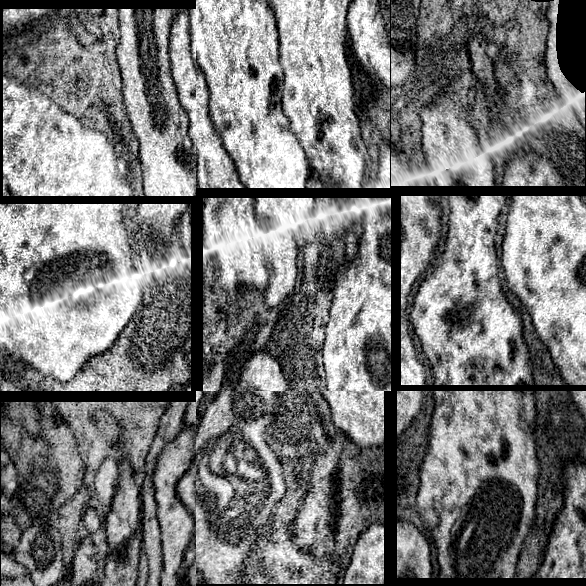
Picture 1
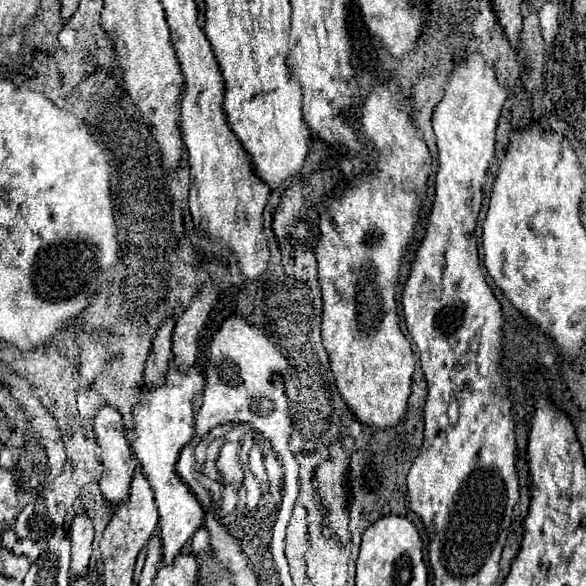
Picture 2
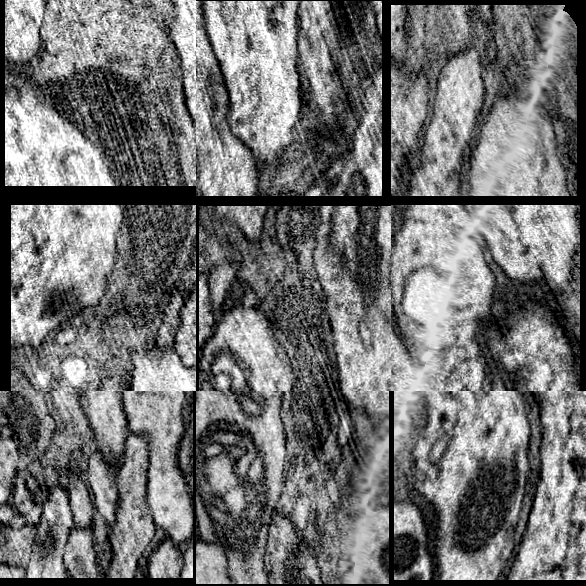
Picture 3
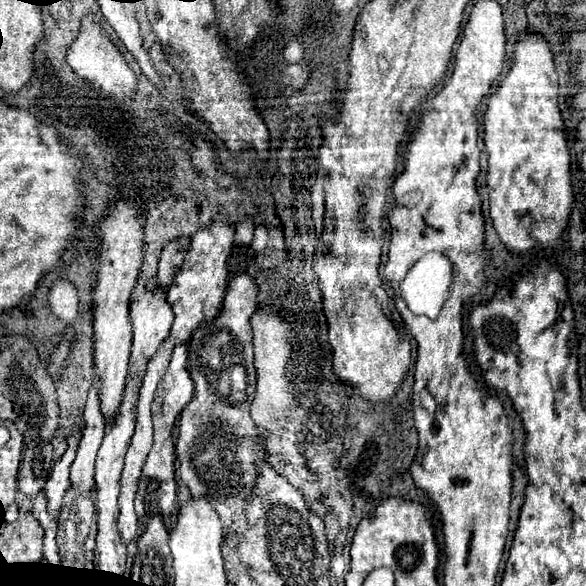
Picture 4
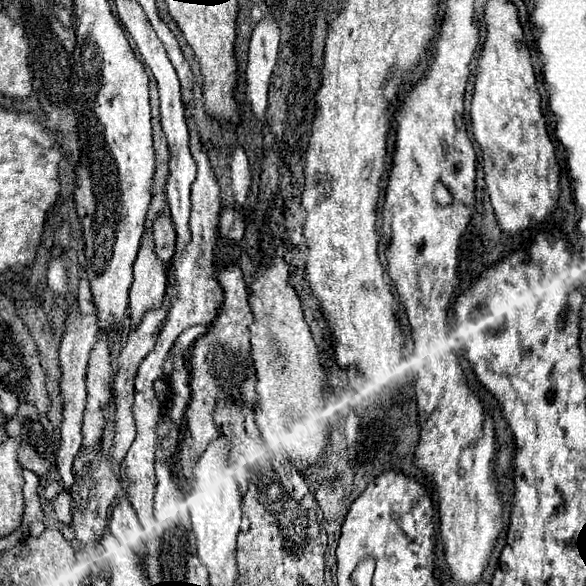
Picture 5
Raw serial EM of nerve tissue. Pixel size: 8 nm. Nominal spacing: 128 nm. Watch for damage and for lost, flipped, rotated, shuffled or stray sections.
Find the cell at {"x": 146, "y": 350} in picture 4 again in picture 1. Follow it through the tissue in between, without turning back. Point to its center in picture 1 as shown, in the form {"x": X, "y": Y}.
{"x": 177, "y": 527}

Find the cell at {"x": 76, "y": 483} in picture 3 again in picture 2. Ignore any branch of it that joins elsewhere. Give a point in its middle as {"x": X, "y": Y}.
{"x": 81, "y": 527}

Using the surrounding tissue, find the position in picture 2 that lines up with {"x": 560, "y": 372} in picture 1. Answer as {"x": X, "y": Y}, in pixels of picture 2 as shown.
{"x": 548, "y": 362}

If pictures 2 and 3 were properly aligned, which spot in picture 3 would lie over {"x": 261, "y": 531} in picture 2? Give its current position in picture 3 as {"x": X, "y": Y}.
{"x": 251, "y": 556}

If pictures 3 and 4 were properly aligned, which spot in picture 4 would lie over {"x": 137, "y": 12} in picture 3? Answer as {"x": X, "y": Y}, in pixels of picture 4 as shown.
{"x": 128, "y": 36}

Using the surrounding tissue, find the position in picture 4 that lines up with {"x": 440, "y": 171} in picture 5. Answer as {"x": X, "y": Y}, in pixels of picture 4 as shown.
{"x": 442, "y": 167}

